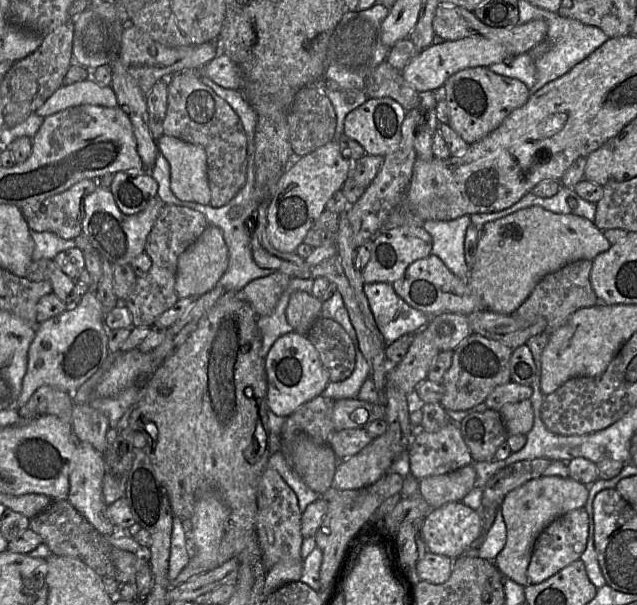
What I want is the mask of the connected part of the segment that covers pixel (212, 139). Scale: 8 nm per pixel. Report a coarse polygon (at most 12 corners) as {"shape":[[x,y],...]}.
{"shape":[[167,80],[163,134],[202,146],[210,205],[243,187],[239,116],[201,80]]}

